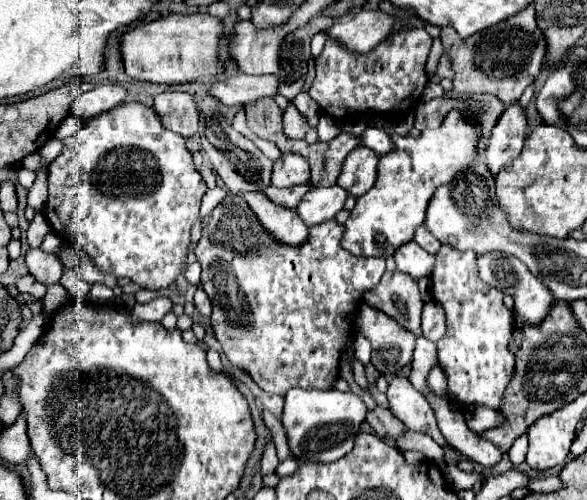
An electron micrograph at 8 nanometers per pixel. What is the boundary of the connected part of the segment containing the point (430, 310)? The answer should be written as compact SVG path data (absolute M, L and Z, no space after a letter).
M431 300L423 308L423 336L437 342L445 332L445 312L439 302Z

